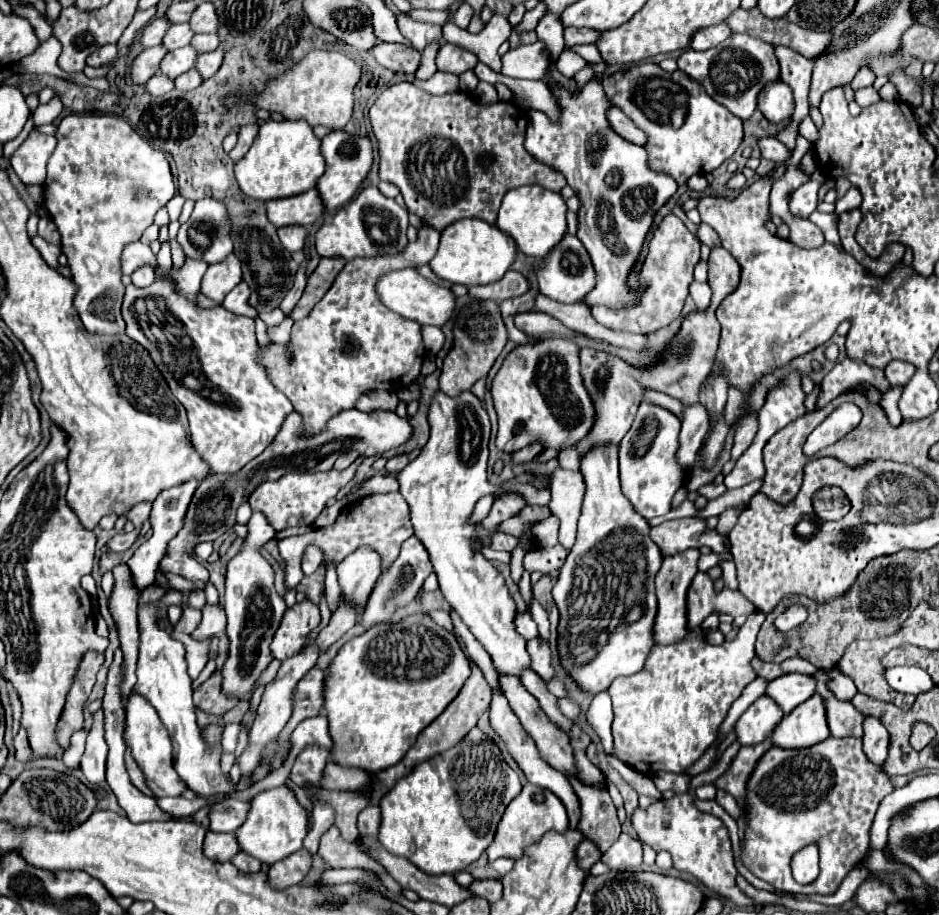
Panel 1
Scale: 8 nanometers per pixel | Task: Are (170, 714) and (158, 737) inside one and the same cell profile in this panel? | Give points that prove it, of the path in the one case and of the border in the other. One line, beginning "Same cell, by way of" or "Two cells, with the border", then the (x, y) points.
Two cells, with the border (147, 700), (152, 705), (152, 709), (157, 711), (163, 725), (165, 725), (166, 730), (169, 732), (173, 744), (173, 761)

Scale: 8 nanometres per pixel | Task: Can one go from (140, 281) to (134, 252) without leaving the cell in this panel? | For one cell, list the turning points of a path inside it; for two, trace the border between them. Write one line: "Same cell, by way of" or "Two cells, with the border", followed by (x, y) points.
Two cells, with the border (131, 276), (133, 274), (133, 271), (138, 270), (138, 268), (142, 266), (153, 266), (154, 270), (157, 273)

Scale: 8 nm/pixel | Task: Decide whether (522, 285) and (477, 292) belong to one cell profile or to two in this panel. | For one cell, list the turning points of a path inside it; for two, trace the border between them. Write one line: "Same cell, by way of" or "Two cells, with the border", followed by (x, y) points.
Same cell, by way of (518, 291)

